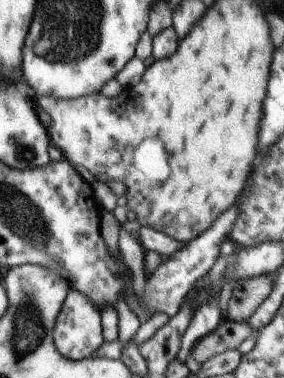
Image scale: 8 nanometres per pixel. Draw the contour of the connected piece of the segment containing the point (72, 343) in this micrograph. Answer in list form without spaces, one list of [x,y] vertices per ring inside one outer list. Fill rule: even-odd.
[[[68,291],[58,310],[55,323],[51,329],[52,345],[62,357],[71,360],[89,358],[102,341],[99,311],[94,309],[89,299],[77,291]]]

